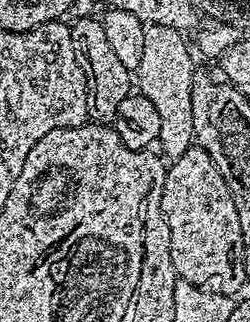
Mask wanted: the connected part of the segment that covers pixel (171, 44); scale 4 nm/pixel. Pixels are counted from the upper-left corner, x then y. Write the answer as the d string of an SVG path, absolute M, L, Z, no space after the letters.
M152 24L144 33L144 53L136 72L136 87L141 95L148 97L160 113L160 137L157 146L163 156L182 155L195 142L192 129L192 81L196 64L190 56L187 36L168 25Z

